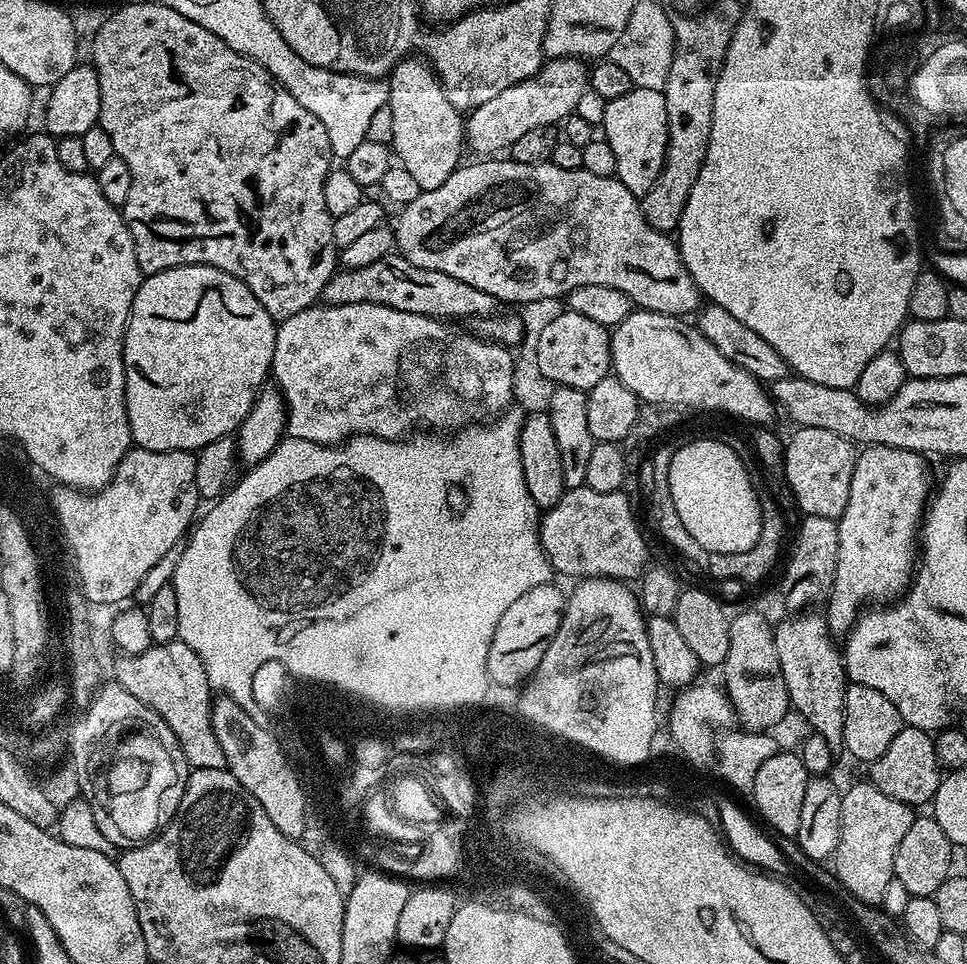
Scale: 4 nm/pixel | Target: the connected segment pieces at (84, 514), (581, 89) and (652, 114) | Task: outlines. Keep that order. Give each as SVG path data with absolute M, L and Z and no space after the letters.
M131 447L128 453L122 458L122 462L116 468L116 472L112 475L112 481L105 488L99 489L93 493L81 492L78 488L65 488L60 486L60 495L57 496L57 507L60 509L60 517L64 521L64 528L68 529L69 540L72 540L73 547L76 550L76 570L80 577L79 586L89 605L95 604L120 604L123 605L124 599L135 597L138 588L138 582L142 582L142 578L146 578L146 573L150 571L165 556L166 550L170 550L170 546L181 543L189 535L190 529L193 527L194 521L197 519L198 511L196 507L202 504L200 499L200 491L196 485L195 478L196 458L191 452L159 452L158 450L146 450L145 448Z
M561 56L549 59L533 76L502 90L502 94L494 94L490 102L482 102L482 106L471 109L463 121L464 140L480 158L488 158L499 148L511 149L522 134L530 130L551 129L551 124L559 125L573 115L578 106L578 98L589 91L589 69L584 68L585 61L575 56Z
M632 87L626 94L607 101L604 105L602 131L603 139L607 140L610 150L614 150L616 179L637 194L651 190L664 168L668 145L663 91Z

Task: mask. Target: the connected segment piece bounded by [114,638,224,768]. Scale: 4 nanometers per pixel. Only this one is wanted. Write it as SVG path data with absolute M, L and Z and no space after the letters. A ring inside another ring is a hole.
M179 638L168 644L153 644L142 654L132 656L132 662L127 662L130 670L136 670L128 678L114 678L115 683L126 682L134 694L158 694L158 711L160 717L166 721L172 733L180 741L180 749L192 768L218 768L224 764L222 750L218 746L218 739L214 736L211 726L210 699L208 700L208 675L204 664ZM140 678L140 680L136 680ZM134 682L140 682L136 686Z

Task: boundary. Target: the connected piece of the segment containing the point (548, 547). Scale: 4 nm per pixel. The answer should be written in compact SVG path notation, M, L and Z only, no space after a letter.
M570 488L553 508L541 515L540 545L552 564L553 573L575 578L609 576L625 582L644 575L649 563L648 544L640 533L636 512L626 493Z

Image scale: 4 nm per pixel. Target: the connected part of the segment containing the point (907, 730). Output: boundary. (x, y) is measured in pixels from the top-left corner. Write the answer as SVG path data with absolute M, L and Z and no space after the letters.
M907 726L901 727L894 742L886 746L886 754L882 754L882 758L871 761L870 768L870 783L873 786L882 790L882 794L890 794L890 798L909 806L927 805L935 796L942 779L942 765L936 754L935 739L920 728Z

